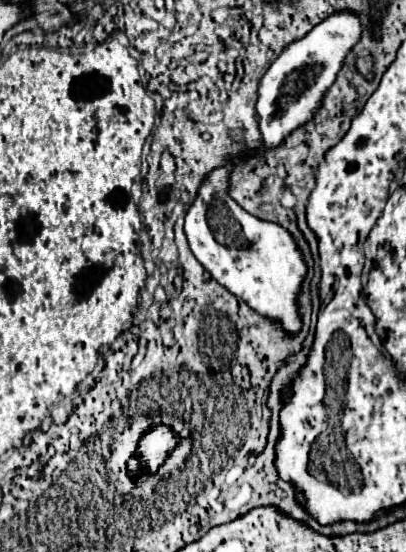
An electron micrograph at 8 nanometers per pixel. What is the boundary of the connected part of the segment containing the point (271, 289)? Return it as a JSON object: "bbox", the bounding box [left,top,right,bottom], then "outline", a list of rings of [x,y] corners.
{"bbox":[185,165,307,335],"outline":[[[231,165],[211,171],[187,211],[185,233],[189,247],[217,283],[243,299],[259,315],[279,323],[287,335],[297,335],[303,327],[297,297],[307,275],[303,253],[285,227],[253,217],[231,199],[229,171]]]}

